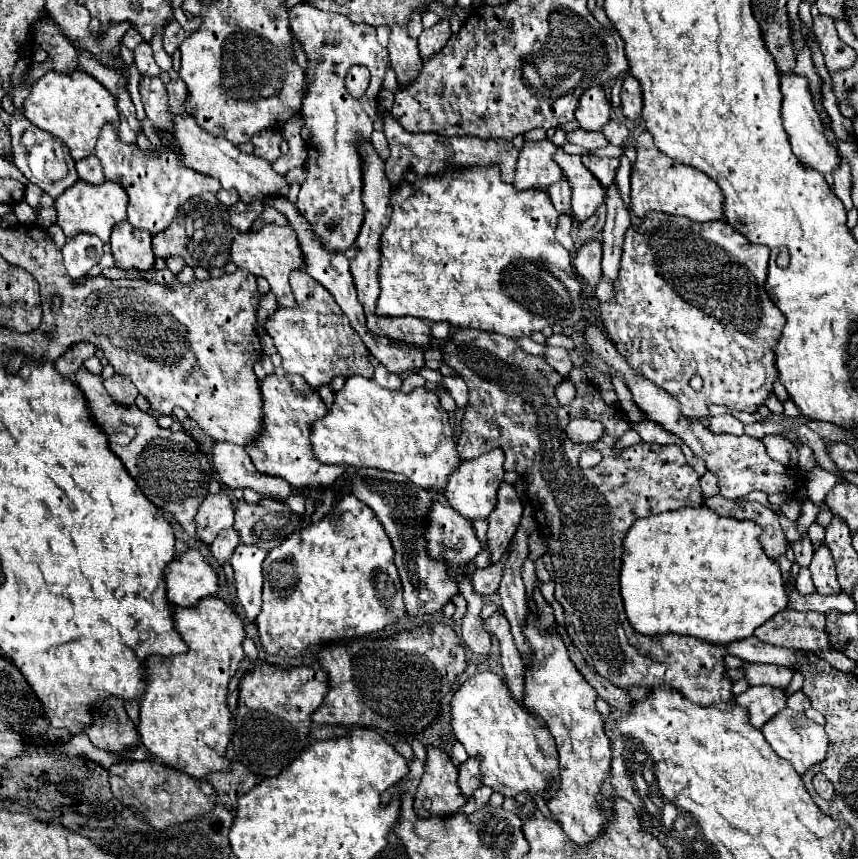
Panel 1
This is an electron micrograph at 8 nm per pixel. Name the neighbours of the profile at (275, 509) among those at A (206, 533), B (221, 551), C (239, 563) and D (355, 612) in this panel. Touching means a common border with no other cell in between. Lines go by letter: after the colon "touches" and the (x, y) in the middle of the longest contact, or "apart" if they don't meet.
A: touches (234, 513)
B: touches (238, 533)
C: touches (255, 545)
D: touches (283, 541)

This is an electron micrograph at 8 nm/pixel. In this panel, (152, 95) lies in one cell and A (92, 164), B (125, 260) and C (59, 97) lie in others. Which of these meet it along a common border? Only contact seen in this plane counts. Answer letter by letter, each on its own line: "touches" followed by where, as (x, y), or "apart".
A: apart
B: apart
C: apart

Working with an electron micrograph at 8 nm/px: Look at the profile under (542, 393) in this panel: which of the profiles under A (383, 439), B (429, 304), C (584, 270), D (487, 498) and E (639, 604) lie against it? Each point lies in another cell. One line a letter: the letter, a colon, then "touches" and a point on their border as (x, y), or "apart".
A: touches (456, 450)
B: touches (489, 331)
C: apart
D: touches (488, 451)
E: touches (619, 583)

